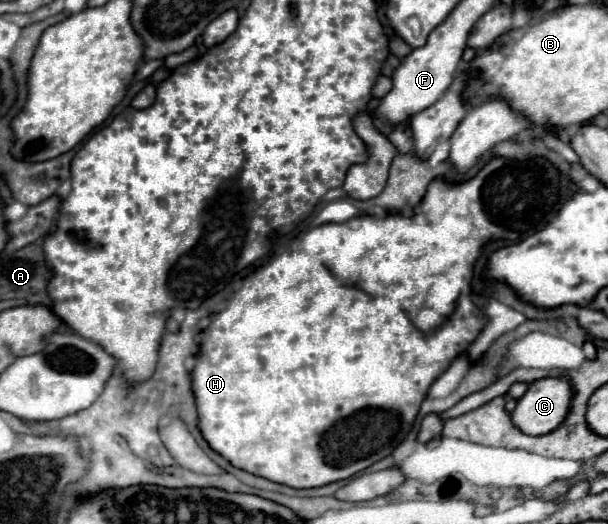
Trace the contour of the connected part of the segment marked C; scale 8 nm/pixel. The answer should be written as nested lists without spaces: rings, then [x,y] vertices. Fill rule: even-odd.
[[[538,379],[530,383],[524,397],[520,397],[516,409],[512,411],[512,421],[526,435],[546,435],[554,431],[554,427],[558,427],[562,419],[566,419],[566,411],[570,411],[570,395],[574,395],[574,391],[570,391],[570,383],[566,383],[566,379]]]

